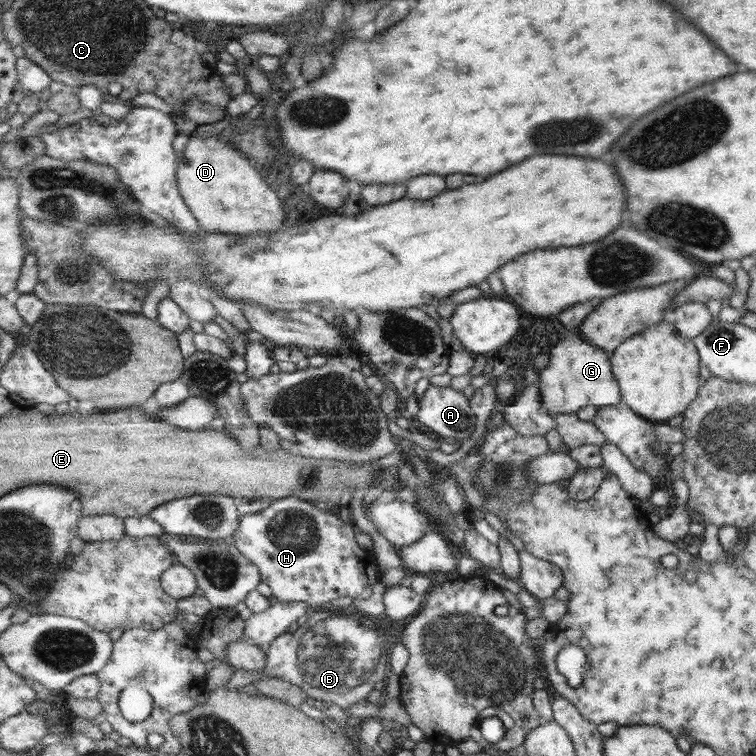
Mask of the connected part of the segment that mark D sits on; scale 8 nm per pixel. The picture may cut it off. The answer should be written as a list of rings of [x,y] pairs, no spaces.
[[[190,136],[177,168],[179,191],[199,225],[209,234],[271,234],[283,230],[289,221],[281,191],[265,182],[264,174],[253,166],[225,137]]]

